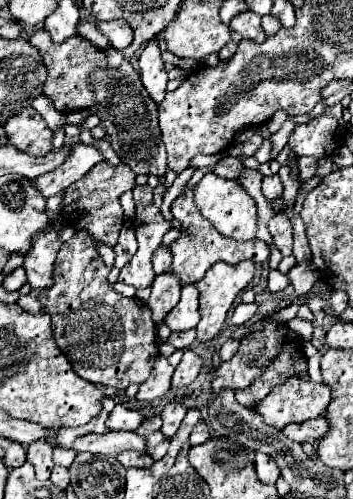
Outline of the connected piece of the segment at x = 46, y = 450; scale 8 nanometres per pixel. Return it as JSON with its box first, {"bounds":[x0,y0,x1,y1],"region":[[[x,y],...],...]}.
{"bounds":[27,440,53,480],"region":[[[35,440],[27,446],[27,460],[35,466],[35,474],[39,480],[47,480],[53,470],[53,458],[51,458],[53,446],[49,446],[45,440]]]}

